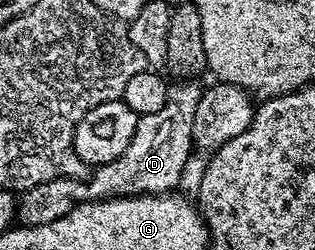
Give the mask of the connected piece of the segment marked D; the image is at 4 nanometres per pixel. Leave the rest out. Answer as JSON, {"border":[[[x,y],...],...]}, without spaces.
{"border":[[[194,80],[173,83],[172,96],[167,97],[160,112],[143,114],[136,124],[132,142],[116,160],[97,167],[85,180],[57,178],[31,190],[21,191],[16,202],[16,218],[23,227],[40,228],[64,216],[79,202],[100,202],[103,198],[132,198],[140,194],[169,194],[182,178],[192,151],[192,116],[200,104],[203,87]]]}

